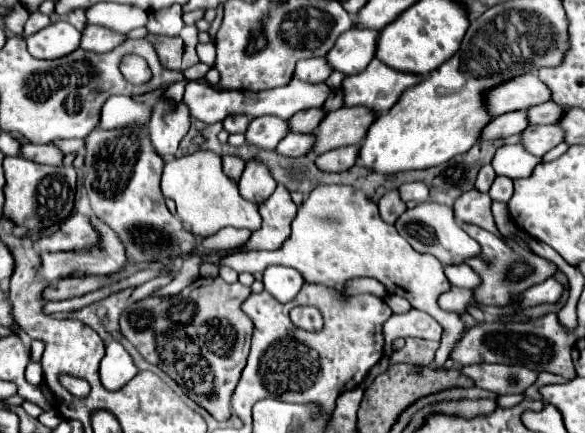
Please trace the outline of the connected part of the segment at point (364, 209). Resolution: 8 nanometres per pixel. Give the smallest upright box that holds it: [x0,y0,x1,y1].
[200,185,464,369]

